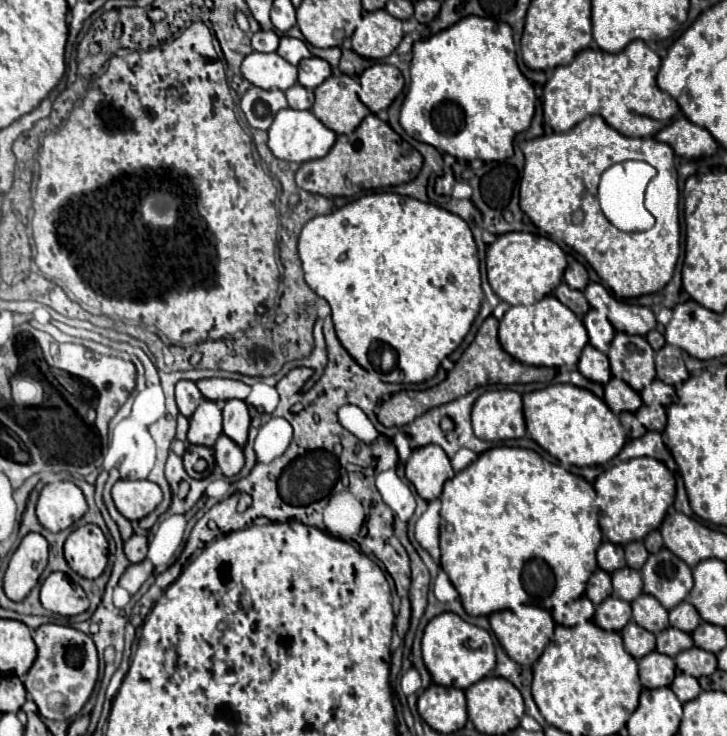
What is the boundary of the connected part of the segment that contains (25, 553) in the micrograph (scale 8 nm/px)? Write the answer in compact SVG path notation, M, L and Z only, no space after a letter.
M31 532L21 540L19 548L9 560L3 578L3 590L7 598L21 602L39 582L39 576L45 570L45 566L47 566L47 540L41 534Z

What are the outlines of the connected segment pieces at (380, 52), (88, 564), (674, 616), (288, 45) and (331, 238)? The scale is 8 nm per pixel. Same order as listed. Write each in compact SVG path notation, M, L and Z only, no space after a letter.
M385 10L365 12L351 36L353 50L371 60L387 58L403 38L403 24Z
M95 524L79 526L65 540L65 560L83 578L97 578L107 564L107 538Z
M681 602L673 610L669 610L669 620L673 628L679 628L683 632L693 632L701 624L701 616L689 602Z
M281 38L279 42L279 48L277 48L277 54L281 58L285 58L287 62L291 64L299 64L303 58L311 58L311 52L309 48L305 46L303 40L297 40L297 38Z
M375 192L361 196L355 202L345 204L343 208L327 214L327 216L315 216L309 220L299 236L299 256L303 262L305 270L305 282L309 288L325 298L331 306L331 318L335 324L335 334L343 348L351 354L351 358L365 368L367 372L377 372L383 382L407 382L407 384L419 384L437 374L437 368L441 366L441 360L447 358L465 338L465 334L471 330L471 324L479 312L481 300L483 300L483 290L481 290L481 274L479 274L479 258L477 258L477 246L473 240L473 234L469 226L457 216L451 214L439 206L409 198L409 196L399 196L393 192Z

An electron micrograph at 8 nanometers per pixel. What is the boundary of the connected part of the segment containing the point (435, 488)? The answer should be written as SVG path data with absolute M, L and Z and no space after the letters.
M429 444L413 450L411 458L405 464L405 476L415 486L417 494L431 502L441 496L445 480L455 476L451 462L443 448Z

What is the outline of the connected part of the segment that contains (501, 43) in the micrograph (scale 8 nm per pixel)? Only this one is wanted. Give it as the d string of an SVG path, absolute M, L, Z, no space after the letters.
M467 16L463 20L459 20L459 24L453 24L451 28L431 36L429 40L421 40L415 44L413 48L413 60L411 60L411 86L409 92L403 100L401 106L401 126L403 130L413 136L419 142L431 144L435 146L441 154L451 154L457 160L485 160L485 162L493 162L493 160L505 160L509 156L513 156L513 138L519 132L525 132L531 124L533 112L535 112L535 90L533 84L521 74L519 66L517 66L517 54L515 54L515 44L513 44L513 30L507 24L499 24L493 20L479 20L479 16Z

